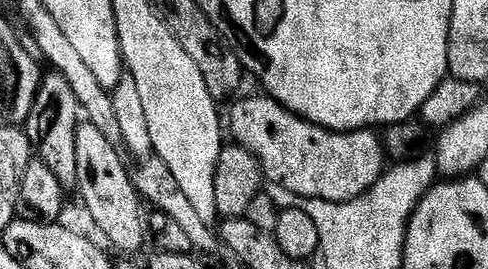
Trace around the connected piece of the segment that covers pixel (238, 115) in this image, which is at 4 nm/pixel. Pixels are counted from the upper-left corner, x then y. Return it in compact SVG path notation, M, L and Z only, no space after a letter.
M259 95L240 100L235 104L232 110L232 132L237 145L245 147L257 156L262 165L263 175L269 181L280 183L284 188L301 197L348 202L365 194L382 177L386 166L386 153L375 131L371 129L326 130L322 126L313 125L305 118L291 113L289 109L269 95Z

